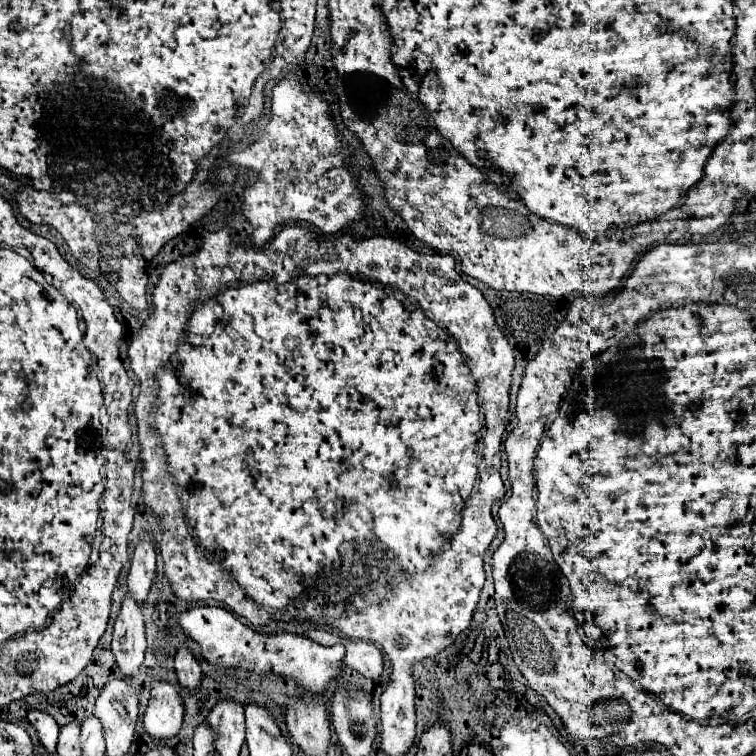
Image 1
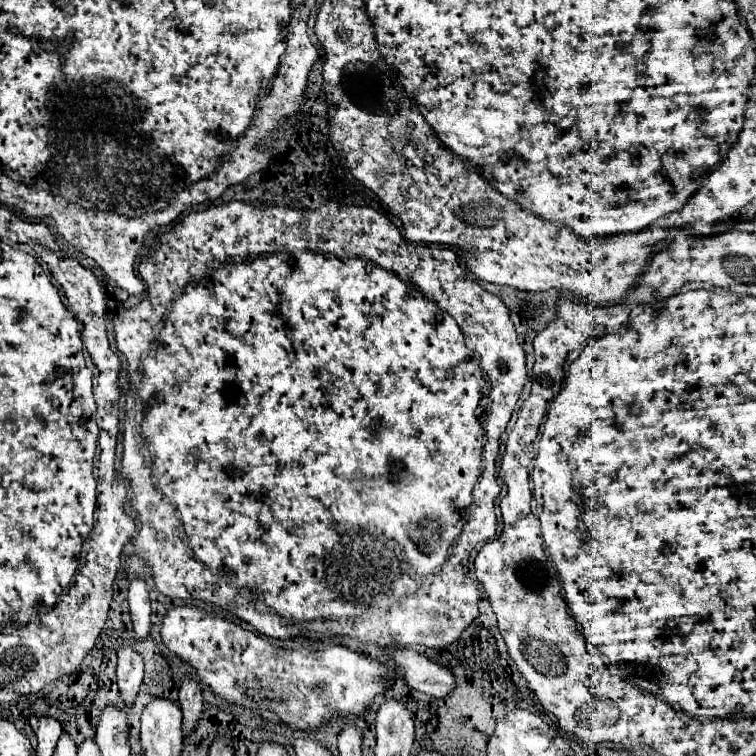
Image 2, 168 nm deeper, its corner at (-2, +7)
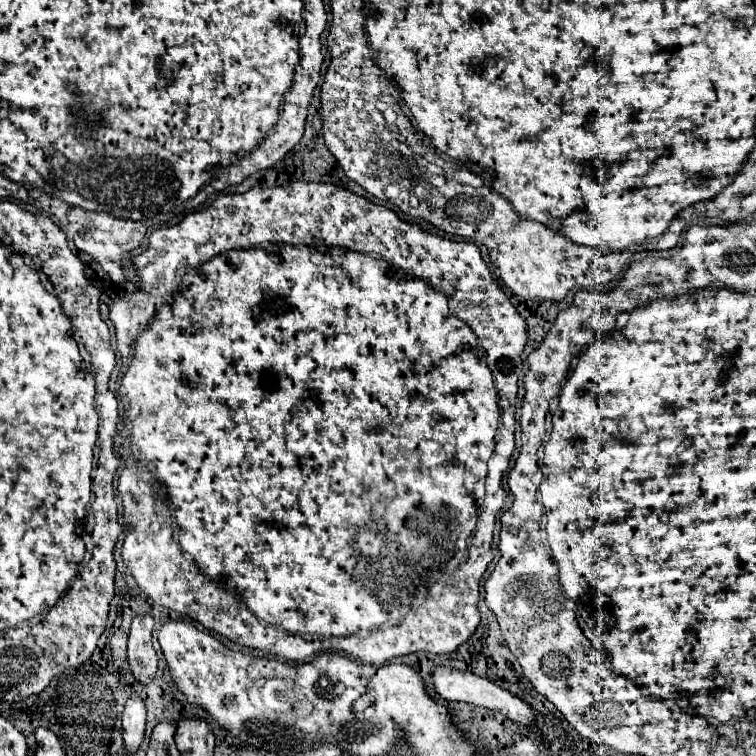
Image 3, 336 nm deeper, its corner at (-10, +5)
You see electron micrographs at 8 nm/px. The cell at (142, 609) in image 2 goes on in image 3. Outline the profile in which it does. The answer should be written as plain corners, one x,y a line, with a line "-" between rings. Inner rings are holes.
141,612
133,618
129,632
129,666
137,682
147,684
157,672
157,652
153,648
153,626
151,614

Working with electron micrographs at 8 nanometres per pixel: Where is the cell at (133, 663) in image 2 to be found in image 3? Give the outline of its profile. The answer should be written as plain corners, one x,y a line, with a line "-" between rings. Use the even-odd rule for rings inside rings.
131,694
123,710
123,742
129,752
135,752
145,736
145,704
139,694

